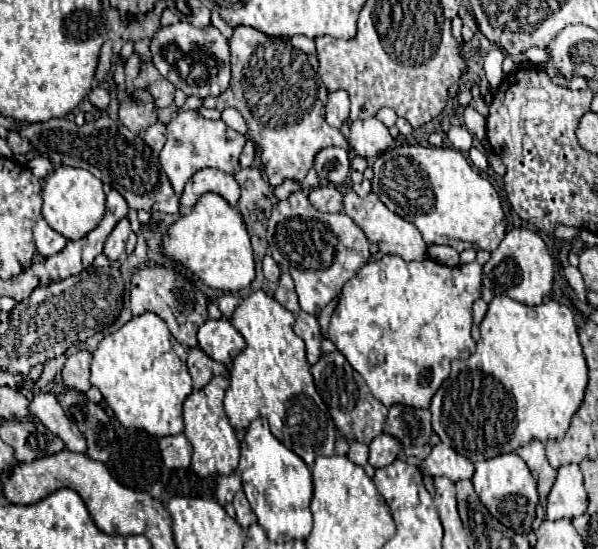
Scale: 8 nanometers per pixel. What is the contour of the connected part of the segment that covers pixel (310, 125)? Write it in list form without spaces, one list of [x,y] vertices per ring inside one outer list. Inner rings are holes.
[[[236,27],[230,37],[232,79],[226,93],[214,99],[202,99],[202,105],[226,109],[234,107],[248,125],[248,139],[258,145],[260,165],[272,187],[286,179],[302,183],[314,165],[314,157],[324,147],[350,149],[340,129],[330,127],[324,119],[326,87],[318,75],[314,41],[296,37],[296,53],[288,37],[270,37],[252,27]],[[234,97],[234,103],[232,103]]]

